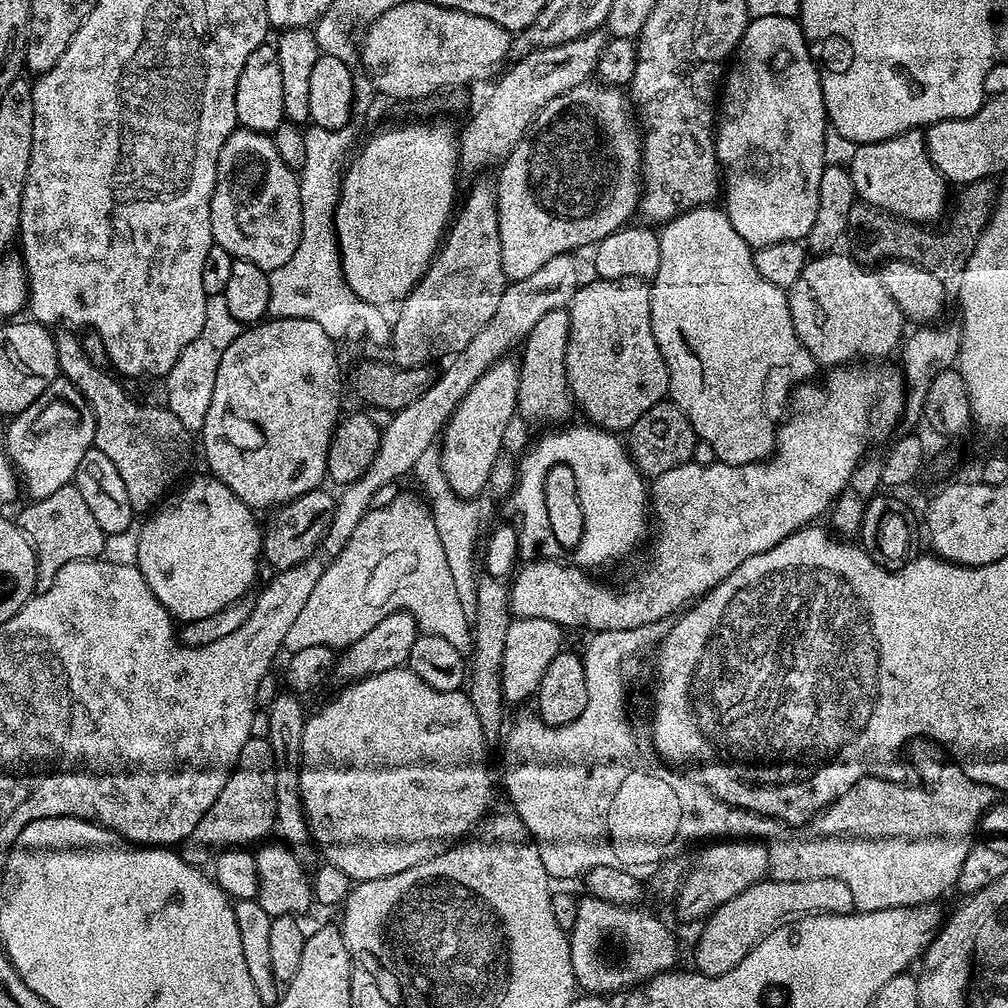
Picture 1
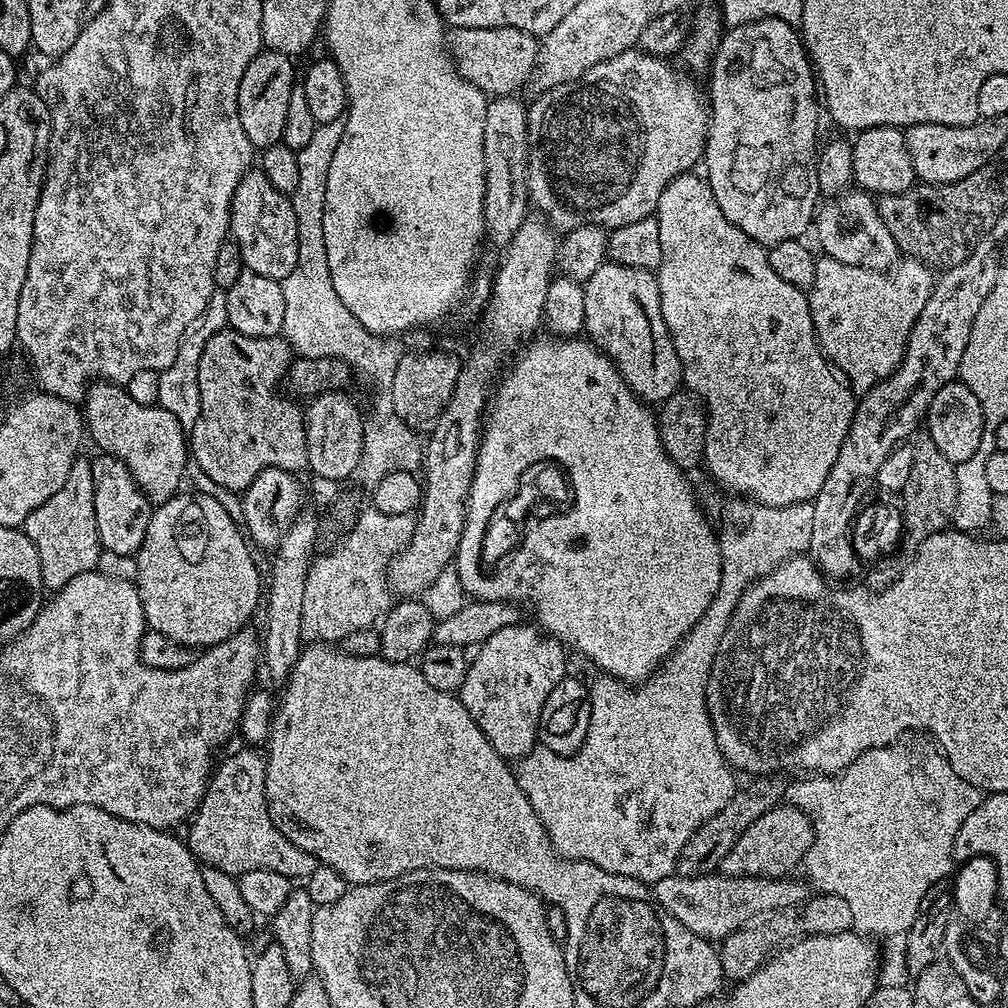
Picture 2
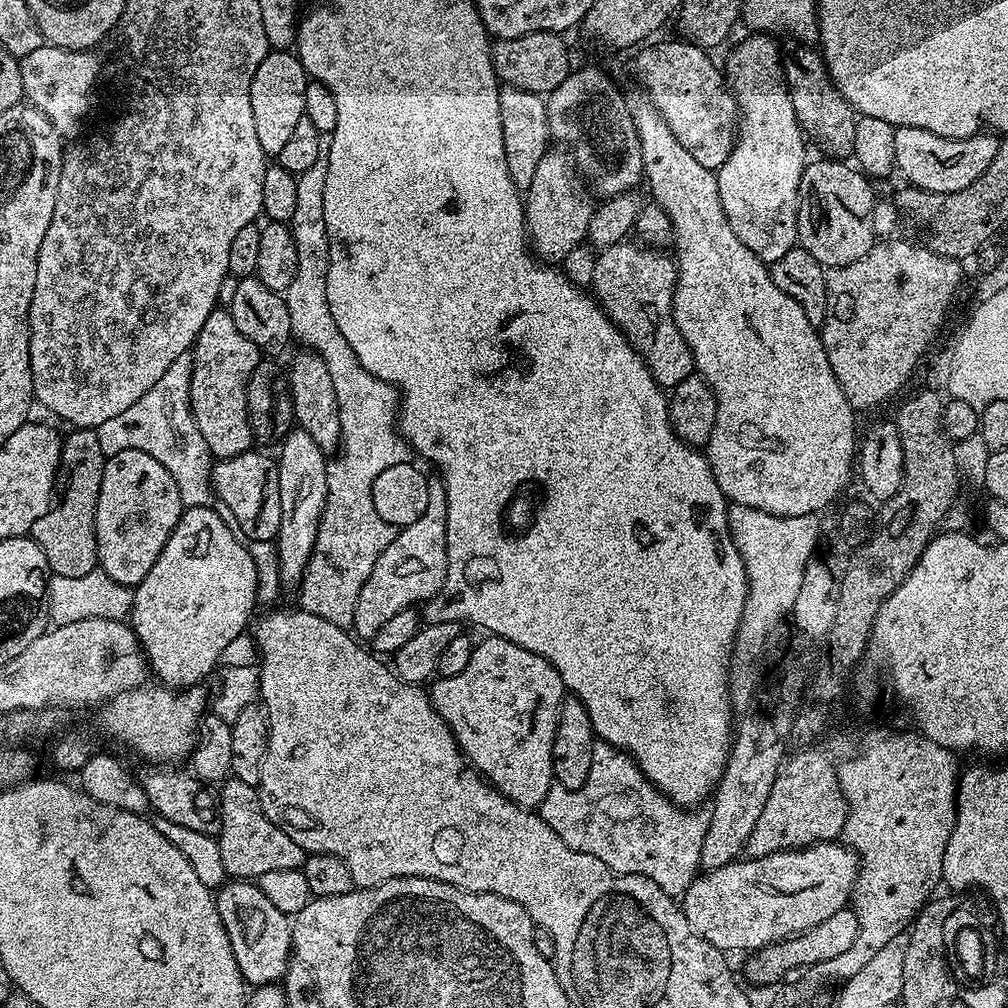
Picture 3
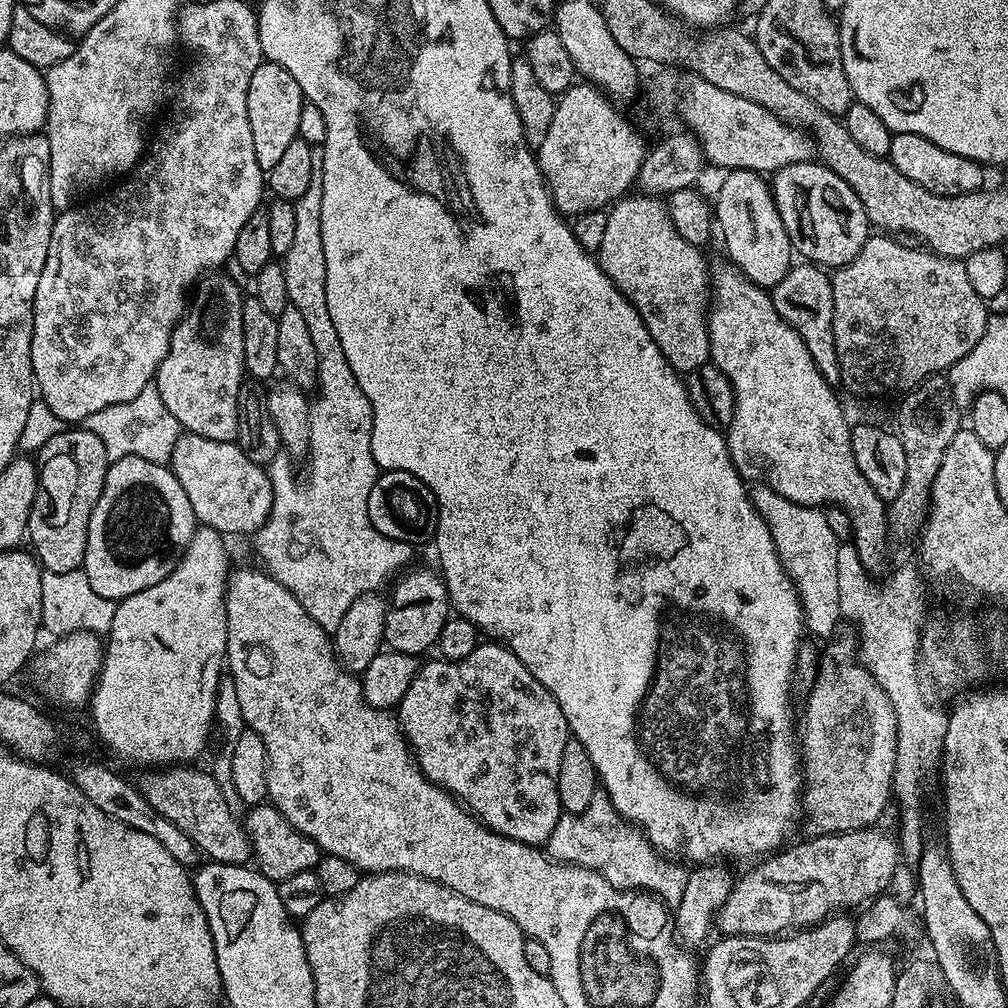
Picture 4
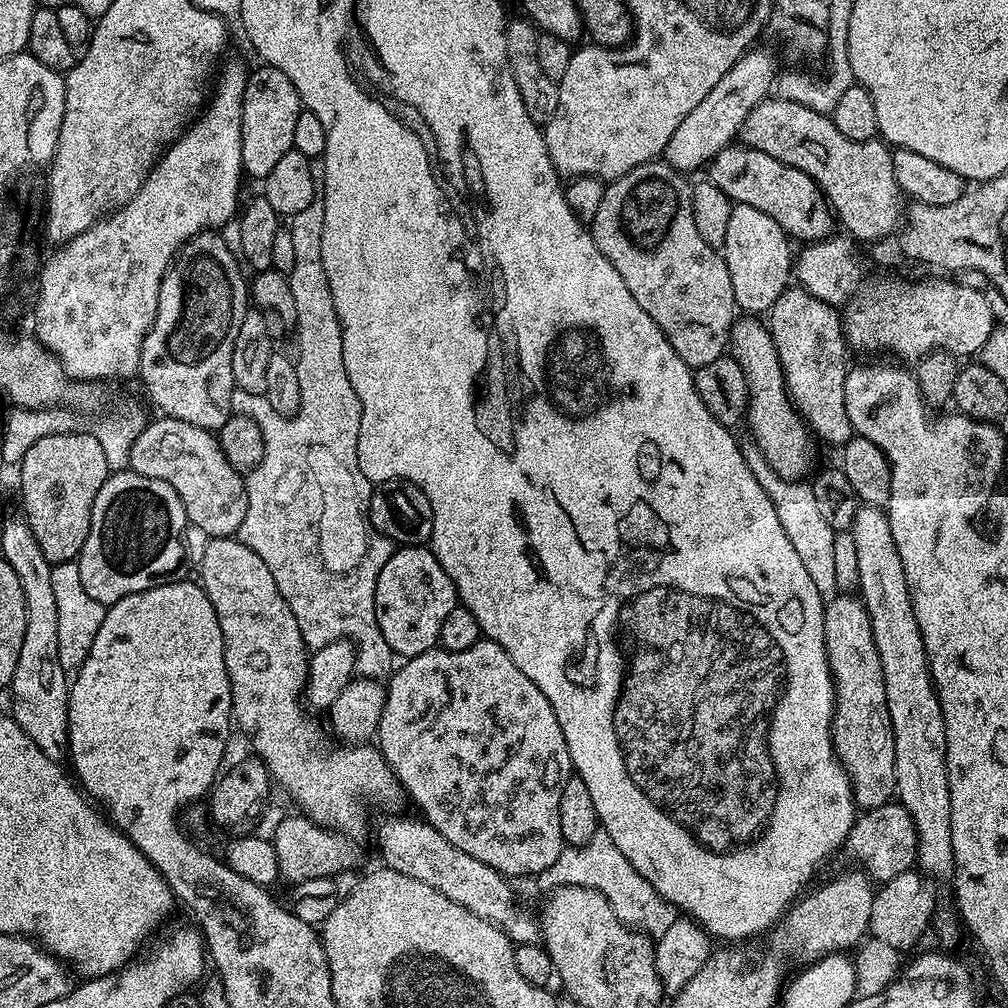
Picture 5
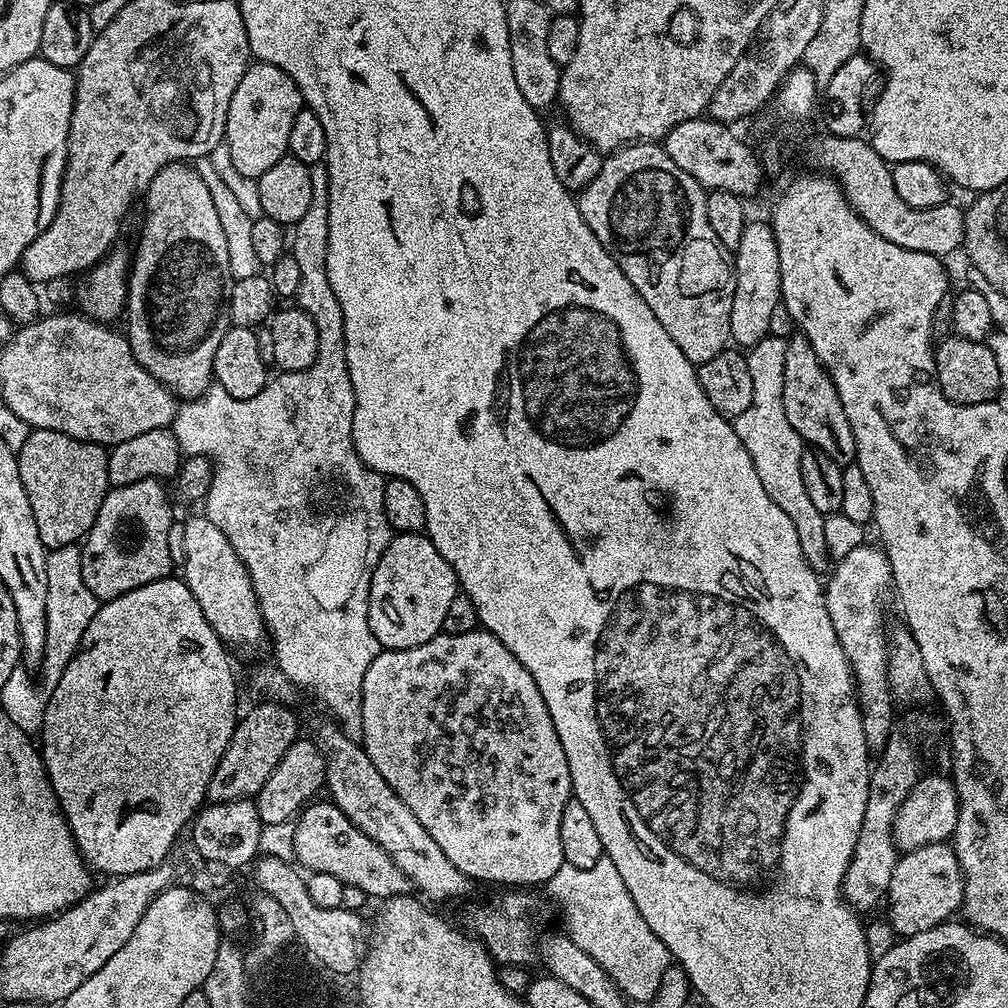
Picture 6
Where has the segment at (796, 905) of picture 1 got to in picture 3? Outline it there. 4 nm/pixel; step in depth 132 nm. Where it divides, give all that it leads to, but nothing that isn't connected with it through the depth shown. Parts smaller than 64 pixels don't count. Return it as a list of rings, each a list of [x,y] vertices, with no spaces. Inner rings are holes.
[[[851,907],[838,910],[838,914],[830,914],[830,918],[820,922],[805,932],[797,932],[789,936],[787,940],[778,940],[775,944],[768,944],[764,948],[758,948],[747,957],[744,964],[743,979],[752,984],[776,984],[779,985],[787,972],[803,969],[807,964],[818,964],[821,960],[838,958],[842,950],[846,950],[858,938],[858,918]]]

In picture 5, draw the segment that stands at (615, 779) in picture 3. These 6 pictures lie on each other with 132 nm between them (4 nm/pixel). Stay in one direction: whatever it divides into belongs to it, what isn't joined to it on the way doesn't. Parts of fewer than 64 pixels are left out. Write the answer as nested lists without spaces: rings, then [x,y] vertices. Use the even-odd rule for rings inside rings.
[[[597,830],[594,838],[586,842],[586,846],[565,847],[564,851],[558,854],[558,862],[540,873],[538,883],[548,888],[547,890],[566,886],[598,890],[604,895],[606,902],[610,902],[614,914],[618,914],[623,924],[653,938],[666,934],[666,930],[670,930],[670,926],[674,926],[678,919],[678,909],[670,901],[663,900],[658,890],[654,890],[654,886],[650,886],[650,882],[646,882],[646,878],[642,878],[642,874],[638,874],[634,866],[630,866],[626,854],[622,854],[622,850],[618,850],[618,846],[614,846],[612,839],[602,830]]]

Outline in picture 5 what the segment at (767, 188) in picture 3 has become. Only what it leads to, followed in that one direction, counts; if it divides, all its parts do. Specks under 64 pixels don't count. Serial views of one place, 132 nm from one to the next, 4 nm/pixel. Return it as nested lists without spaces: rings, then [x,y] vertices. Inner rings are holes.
[[[745,204],[733,207],[722,255],[730,270],[736,306],[741,313],[771,312],[774,302],[778,302],[794,276],[794,248],[792,252],[791,246],[788,233],[774,222],[774,218],[770,218],[770,214],[762,214],[762,210],[754,210],[754,206]]]

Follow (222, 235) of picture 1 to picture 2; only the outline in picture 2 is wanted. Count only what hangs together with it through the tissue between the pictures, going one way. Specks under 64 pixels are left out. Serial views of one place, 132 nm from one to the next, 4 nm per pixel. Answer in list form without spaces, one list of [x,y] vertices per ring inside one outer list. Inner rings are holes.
[[[250,170],[244,176],[242,182],[238,184],[238,190],[235,191],[235,196],[231,202],[229,233],[239,246],[239,252],[242,254],[247,271],[260,274],[264,278],[274,278],[283,282],[289,276],[291,270],[294,270],[294,266],[297,265],[298,226],[292,199],[287,193],[273,186],[264,173],[259,170]]]

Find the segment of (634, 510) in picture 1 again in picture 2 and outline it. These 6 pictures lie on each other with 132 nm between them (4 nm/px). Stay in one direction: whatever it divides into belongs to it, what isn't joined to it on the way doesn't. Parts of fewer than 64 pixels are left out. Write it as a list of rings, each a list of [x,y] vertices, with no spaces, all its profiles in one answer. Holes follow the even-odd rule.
[[[587,338],[547,339],[533,339],[523,345],[523,348],[525,347],[524,353],[522,353],[522,348],[519,355],[515,357],[515,360],[517,359],[516,365],[512,369],[509,367],[499,377],[490,397],[480,434],[480,449],[476,455],[472,488],[468,492],[468,507],[464,513],[464,529],[460,535],[454,561],[455,579],[463,586],[469,597],[477,600],[503,600],[505,602],[525,600],[532,607],[533,614],[536,615],[537,621],[535,620],[535,623],[549,636],[555,636],[561,644],[569,649],[577,648],[586,659],[593,660],[600,667],[601,673],[615,676],[617,680],[625,682],[639,682],[648,679],[667,660],[668,655],[680,643],[680,639],[692,629],[694,622],[698,622],[698,618],[702,618],[706,606],[710,606],[710,598],[714,598],[714,594],[718,590],[718,582],[722,578],[722,558],[720,557],[718,532],[712,529],[711,522],[704,517],[704,512],[700,509],[700,504],[696,501],[696,496],[692,493],[687,478],[684,477],[687,476],[685,469],[679,468],[670,458],[670,454],[666,454],[660,438],[660,426],[653,409],[643,400],[639,400],[630,390],[630,386],[626,386],[626,382],[620,377],[620,372],[613,364],[612,359]],[[536,456],[560,456],[560,460],[564,460],[564,464],[568,464],[568,468],[572,468],[572,480],[576,480],[576,508],[572,508],[572,513],[567,516],[565,523],[550,526],[546,530],[546,534],[542,534],[542,538],[537,538],[536,545],[533,548],[527,548],[524,551],[524,556],[516,556],[516,560],[512,564],[508,564],[508,568],[504,568],[504,572],[500,572],[499,578],[488,580],[482,575],[480,568],[476,568],[476,547],[480,546],[480,526],[488,524],[486,518],[492,504],[499,500],[503,491],[511,487],[518,469],[524,465],[536,463]],[[575,538],[580,538],[580,544],[572,545]]]

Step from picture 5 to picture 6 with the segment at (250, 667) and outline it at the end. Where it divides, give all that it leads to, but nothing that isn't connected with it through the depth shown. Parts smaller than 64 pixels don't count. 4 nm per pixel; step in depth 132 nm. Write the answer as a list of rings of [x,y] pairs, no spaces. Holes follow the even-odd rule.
[[[203,514],[192,516],[184,524],[184,573],[182,573],[184,585],[198,598],[198,606],[202,606],[202,614],[206,614],[206,622],[218,634],[229,649],[256,648],[260,643],[265,643],[266,629],[260,599],[256,597],[256,591],[252,585],[250,574],[234,554],[234,548]]]

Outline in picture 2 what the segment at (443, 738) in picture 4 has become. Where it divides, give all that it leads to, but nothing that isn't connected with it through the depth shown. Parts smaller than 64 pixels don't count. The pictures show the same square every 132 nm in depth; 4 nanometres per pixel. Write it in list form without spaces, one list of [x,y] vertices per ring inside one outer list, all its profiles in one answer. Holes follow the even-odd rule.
[[[511,624],[490,634],[475,649],[476,656],[474,652],[458,693],[462,706],[470,710],[470,718],[478,722],[478,730],[486,734],[490,746],[509,762],[519,761],[537,747],[542,706],[546,706],[550,690],[569,671],[564,661],[565,645],[529,624]]]

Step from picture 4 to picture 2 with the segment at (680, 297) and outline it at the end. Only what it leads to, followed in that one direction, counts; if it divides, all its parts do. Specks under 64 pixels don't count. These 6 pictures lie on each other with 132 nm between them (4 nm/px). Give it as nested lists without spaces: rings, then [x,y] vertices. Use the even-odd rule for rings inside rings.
[[[606,262],[602,266],[598,266],[598,270],[594,270],[594,274],[590,274],[588,280],[583,281],[583,286],[586,294],[584,332],[587,339],[612,359],[620,372],[620,377],[624,379],[626,386],[630,386],[633,394],[649,406],[659,406],[666,398],[681,391],[684,378],[682,362],[678,358],[678,350],[674,346],[672,336],[662,318],[656,272],[647,268]]]

